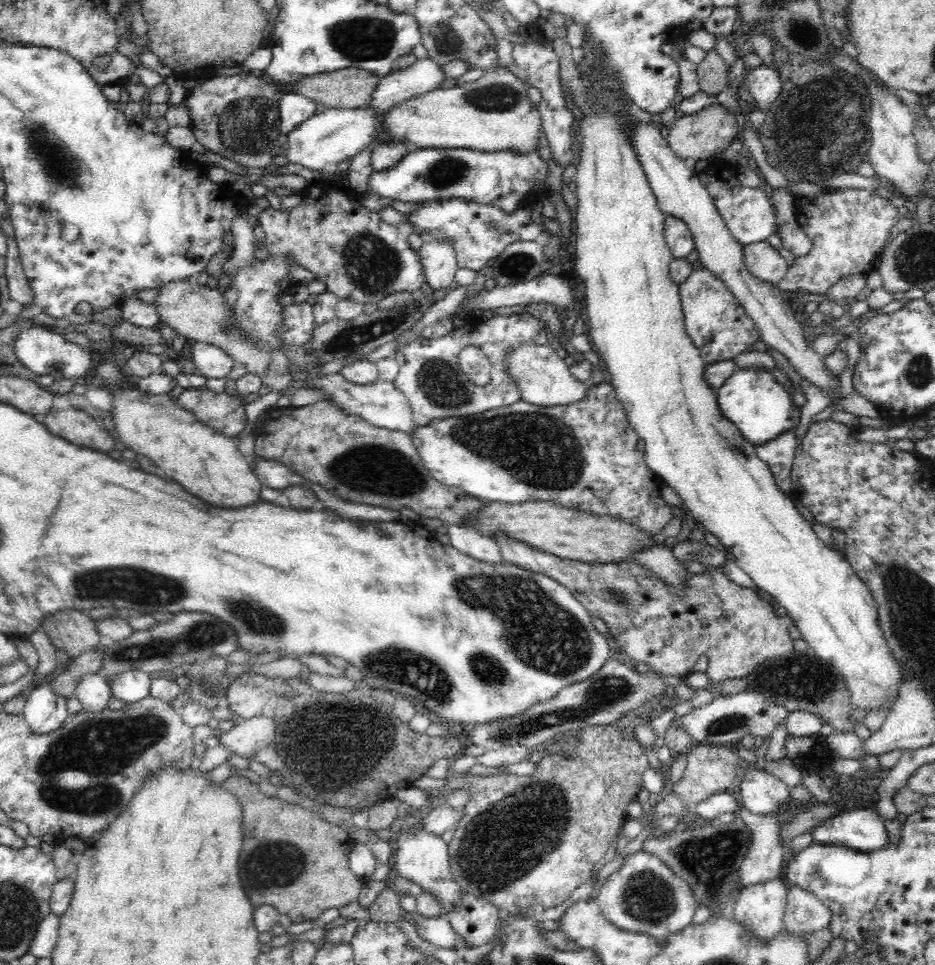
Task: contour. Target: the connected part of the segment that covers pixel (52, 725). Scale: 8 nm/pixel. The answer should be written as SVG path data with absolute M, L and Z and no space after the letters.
M52 676L48 677L41 684L38 684L36 688L32 689L25 697L25 704L23 707L23 717L30 727L32 733L38 733L39 735L50 734L53 730L56 730L59 726L62 726L63 722L69 717L67 713L66 699L52 693L50 691L50 683L48 681L52 679Z

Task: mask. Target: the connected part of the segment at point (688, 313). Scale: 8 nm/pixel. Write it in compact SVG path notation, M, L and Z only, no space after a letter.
M704 268L692 271L684 282L678 284L678 294L685 314L684 330L707 365L734 360L739 354L754 351L754 344L761 340L760 333L745 308L717 275Z

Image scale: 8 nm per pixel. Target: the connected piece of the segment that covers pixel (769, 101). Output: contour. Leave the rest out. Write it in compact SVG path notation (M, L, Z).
M762 64L754 69L746 70L743 84L763 111L768 111L781 96L782 84L774 69Z

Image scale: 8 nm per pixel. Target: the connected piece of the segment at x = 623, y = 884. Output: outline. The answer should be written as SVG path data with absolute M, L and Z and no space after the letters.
M642 850L625 858L623 866L599 888L595 901L604 918L616 928L630 933L646 933L660 941L690 926L697 909L690 885L674 874L656 855Z

